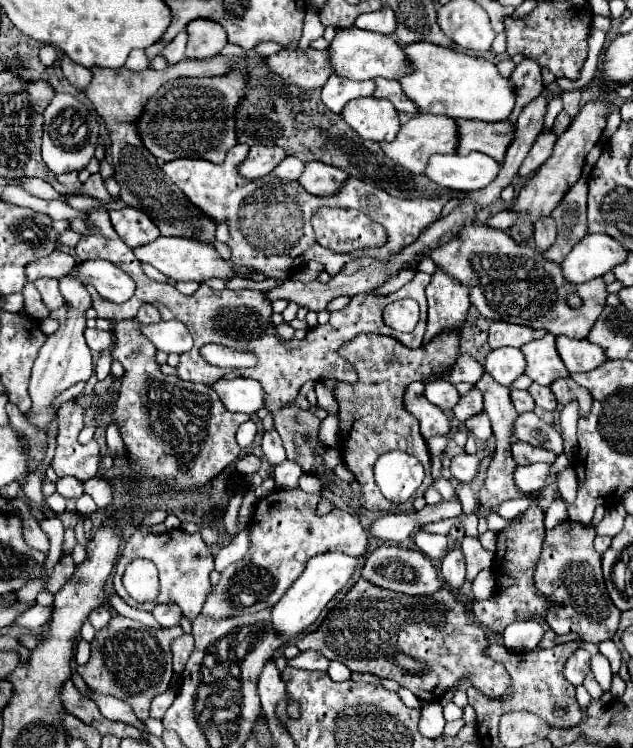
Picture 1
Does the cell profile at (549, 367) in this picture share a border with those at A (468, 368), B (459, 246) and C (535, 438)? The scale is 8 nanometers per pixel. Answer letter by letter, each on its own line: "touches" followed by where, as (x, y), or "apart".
A: apart
B: touches (551, 334)
C: apart

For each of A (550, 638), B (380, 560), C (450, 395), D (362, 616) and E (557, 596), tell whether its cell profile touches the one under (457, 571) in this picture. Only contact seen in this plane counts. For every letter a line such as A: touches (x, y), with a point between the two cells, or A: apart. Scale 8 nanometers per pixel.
A: apart
B: touches (440, 575)
C: apart
D: touches (451, 588)
E: apart

